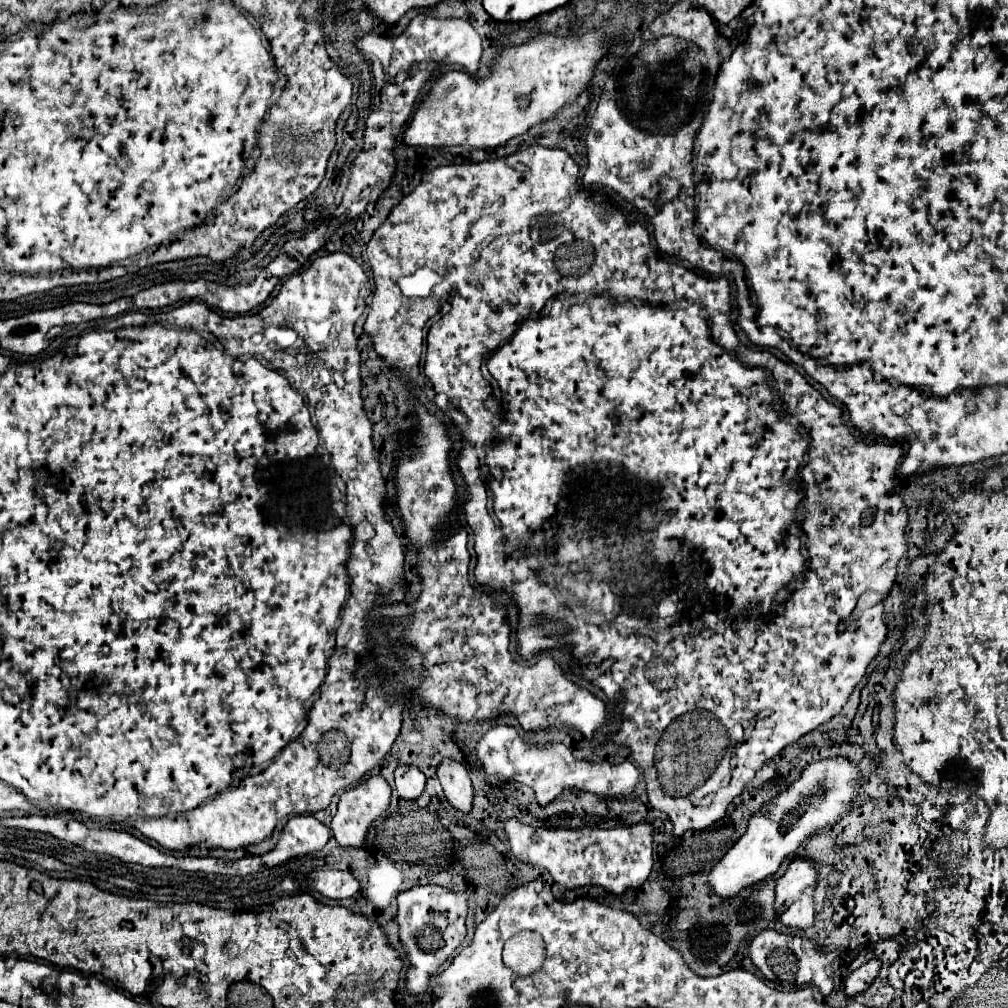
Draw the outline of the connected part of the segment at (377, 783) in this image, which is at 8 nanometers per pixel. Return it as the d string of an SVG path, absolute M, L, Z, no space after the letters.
M369 776L367 780L363 780L355 788L343 792L339 798L337 814L333 816L333 822L331 822L331 830L337 838L337 842L341 846L361 846L365 842L371 822L387 810L389 798L391 798L391 786L383 776Z

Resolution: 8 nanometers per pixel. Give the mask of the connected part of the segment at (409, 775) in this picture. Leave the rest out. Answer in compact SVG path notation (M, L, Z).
M399 766L395 770L395 788L401 798L415 800L425 788L425 774L417 766Z

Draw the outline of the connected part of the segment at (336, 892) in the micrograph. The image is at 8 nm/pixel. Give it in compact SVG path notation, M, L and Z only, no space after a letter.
M321 870L321 872L311 872L307 876L309 884L313 890L321 892L323 896L331 900L343 900L351 898L359 890L359 882L351 872L341 872L341 870Z

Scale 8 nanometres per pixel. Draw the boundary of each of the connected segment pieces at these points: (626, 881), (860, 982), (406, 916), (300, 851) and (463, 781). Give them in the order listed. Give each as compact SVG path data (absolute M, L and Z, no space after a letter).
M517 818L505 824L511 852L525 864L547 868L553 880L565 888L603 886L613 894L639 888L653 866L653 826L639 822L627 828L533 828Z
M873 958L869 960L867 964L863 964L861 968L857 968L847 980L845 980L845 992L847 996L855 996L859 992L865 992L871 982L879 976L879 970L881 970L881 960L879 958Z
M413 886L411 890L405 890L397 896L399 902L399 936L407 950L409 970L405 988L411 994L427 992L429 982L433 976L439 974L439 968L443 962L451 958L451 954L465 942L467 928L467 898L469 892L453 892L443 886Z
M295 816L291 818L277 842L277 846L263 856L247 856L237 862L225 864L225 868L239 868L239 874L259 872L263 868L273 868L289 858L311 854L321 850L331 836L331 830L313 816Z
M443 758L441 764L437 766L437 776L441 780L441 786L445 790L447 800L461 812L471 812L471 800L473 800L473 788L471 788L471 778L469 770L453 760L453 758Z

